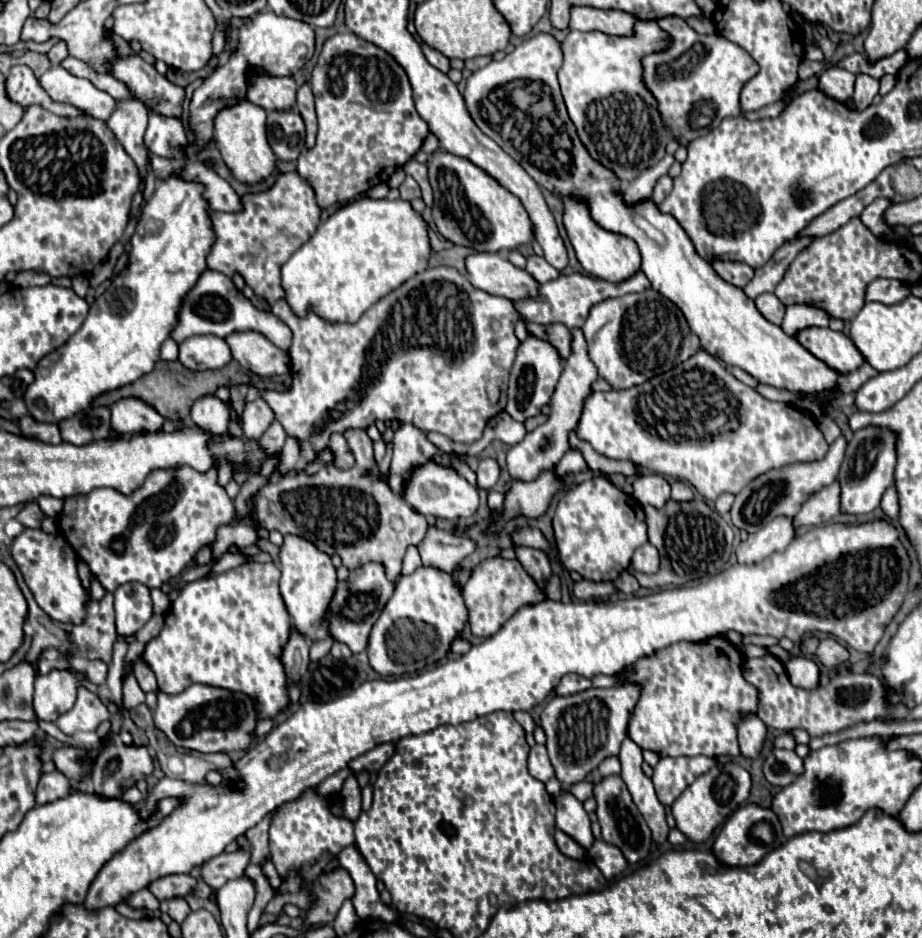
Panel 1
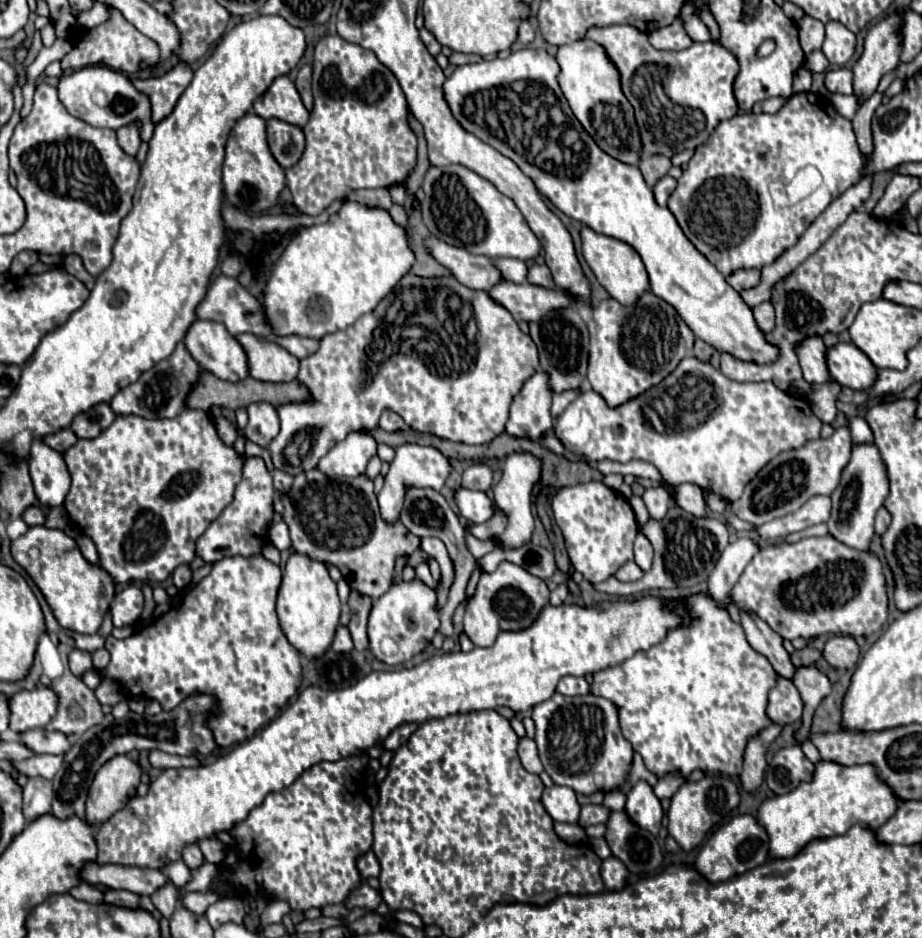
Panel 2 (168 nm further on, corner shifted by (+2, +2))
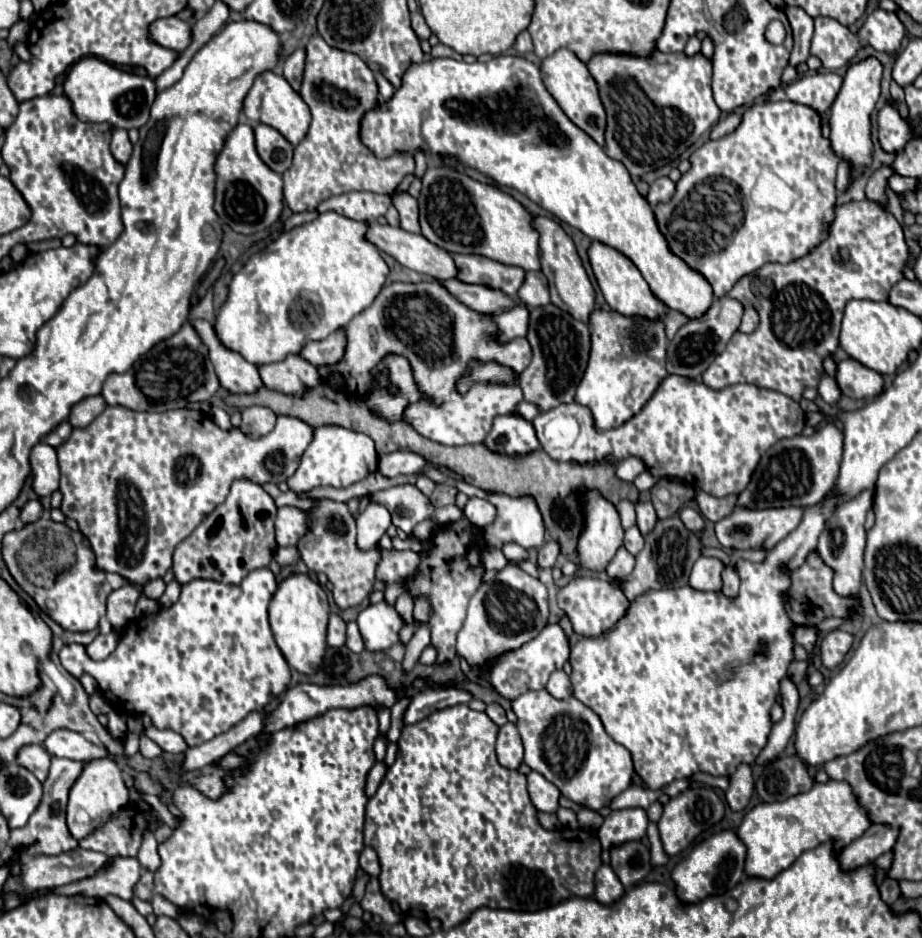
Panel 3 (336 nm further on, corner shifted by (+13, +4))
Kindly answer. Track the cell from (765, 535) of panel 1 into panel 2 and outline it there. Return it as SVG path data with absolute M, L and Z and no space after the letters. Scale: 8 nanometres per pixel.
M738 538L736 542L726 546L712 574L708 576L708 594L718 602L724 602L734 620L738 620L738 606L732 604L730 590L738 582L742 570L746 568L746 564L752 560L756 552L758 552L758 546L754 540Z

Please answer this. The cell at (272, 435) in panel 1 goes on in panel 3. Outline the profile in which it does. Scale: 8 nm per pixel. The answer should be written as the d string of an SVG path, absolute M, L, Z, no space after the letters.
M239 478L231 484L229 496L219 504L173 554L173 572L179 584L195 578L209 578L227 584L239 584L253 568L263 568L273 558L277 548L273 520L277 506L273 498L255 482Z

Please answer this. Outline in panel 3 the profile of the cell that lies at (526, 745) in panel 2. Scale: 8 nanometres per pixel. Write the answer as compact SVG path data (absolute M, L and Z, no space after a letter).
M511 722L501 726L501 730L499 730L497 758L499 758L501 766L513 768L513 770L517 770L523 762L523 742L519 738L515 724L511 724Z

